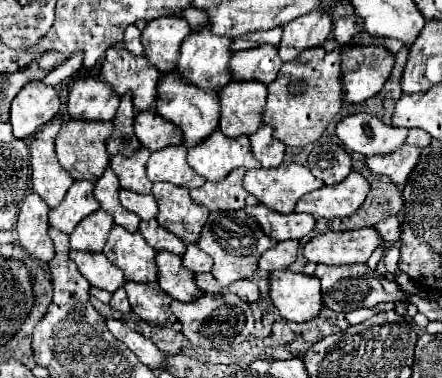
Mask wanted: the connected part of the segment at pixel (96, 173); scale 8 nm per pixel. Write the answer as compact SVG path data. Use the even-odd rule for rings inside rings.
M66 120L62 122L60 134L56 136L56 156L60 166L74 178L84 178L90 182L98 182L98 178L106 172L110 156L106 152L106 140L112 134L112 124L92 124L86 120ZM76 166L84 166L78 170Z

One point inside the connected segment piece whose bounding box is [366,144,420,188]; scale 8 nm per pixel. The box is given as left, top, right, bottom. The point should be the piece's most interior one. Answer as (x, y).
(397, 166)

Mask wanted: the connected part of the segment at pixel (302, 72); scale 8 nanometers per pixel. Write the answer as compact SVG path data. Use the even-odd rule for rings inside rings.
M322 46L308 48L290 64L282 64L276 80L268 84L268 102L264 106L262 122L274 128L274 138L286 146L306 146L316 142L330 120L342 108L342 82L340 82L340 56L326 52Z

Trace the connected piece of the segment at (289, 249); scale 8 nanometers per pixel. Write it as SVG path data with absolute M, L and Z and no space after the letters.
M284 240L278 242L274 248L266 250L260 256L260 270L264 272L274 272L274 270L286 270L294 260L296 260L296 252L298 252L298 240Z

